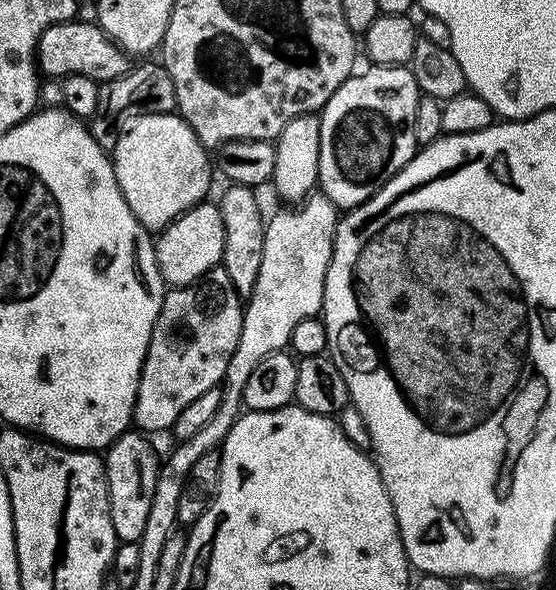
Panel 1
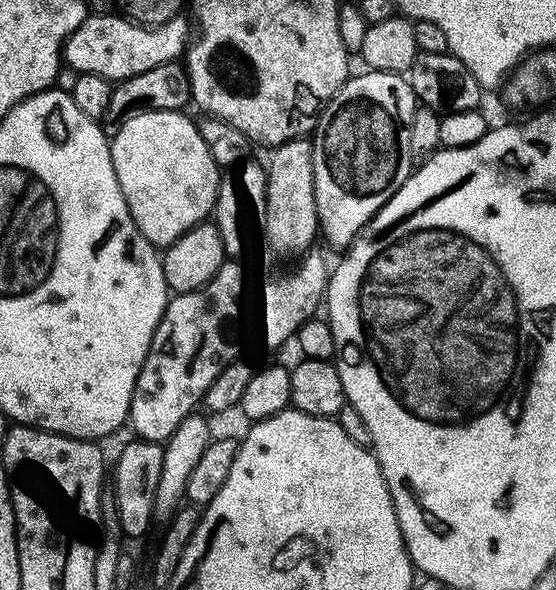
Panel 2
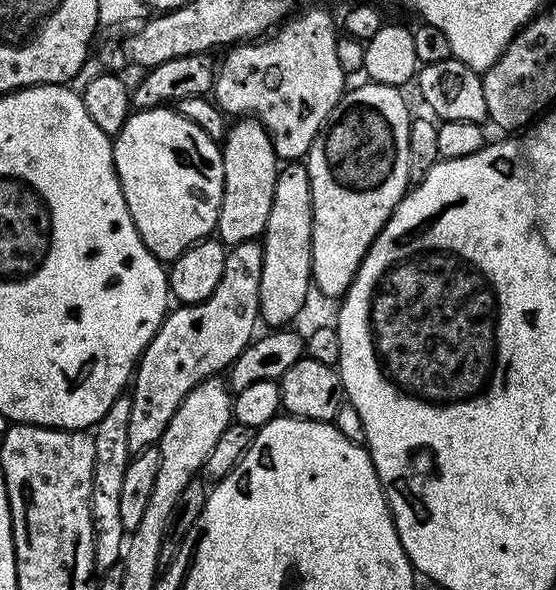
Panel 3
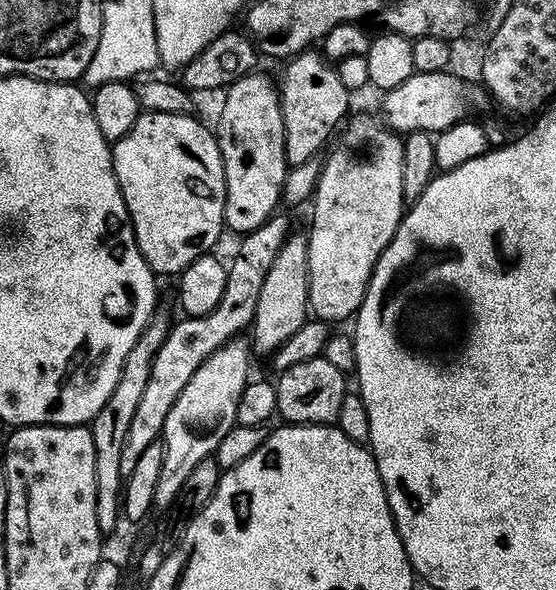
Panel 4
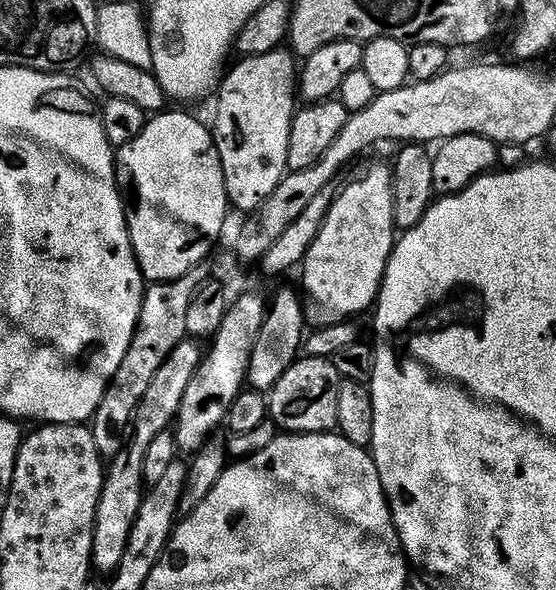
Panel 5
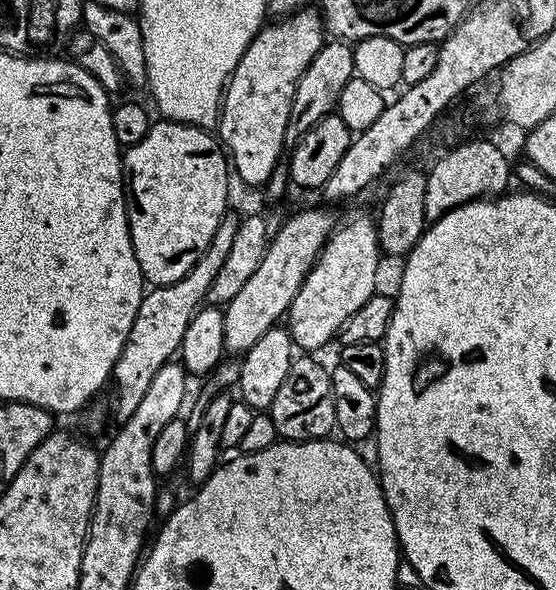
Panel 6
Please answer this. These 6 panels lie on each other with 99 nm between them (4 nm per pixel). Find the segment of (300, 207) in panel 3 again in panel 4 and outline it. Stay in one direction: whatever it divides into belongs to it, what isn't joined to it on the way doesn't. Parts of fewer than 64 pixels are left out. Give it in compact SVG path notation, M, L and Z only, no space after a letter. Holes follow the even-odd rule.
M289 235L287 242L278 250L278 254L266 273L266 282L262 282L262 290L258 293L258 306L252 319L250 329L250 348L264 358L271 357L272 353L290 338L310 316L308 302L308 238L307 235Z

